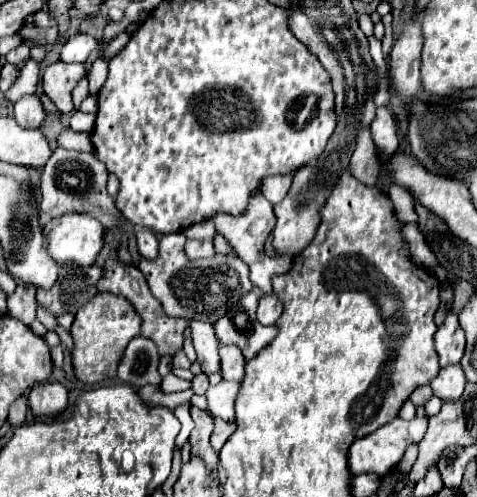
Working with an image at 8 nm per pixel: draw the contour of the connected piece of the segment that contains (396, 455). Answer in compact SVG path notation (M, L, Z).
M395 418L389 424L385 424L383 428L379 428L377 432L355 440L349 448L349 468L351 468L351 472L353 474L385 476L393 466L397 466L401 462L405 450L411 444L417 444L423 438L425 430L427 430L427 418L415 418L415 420Z

